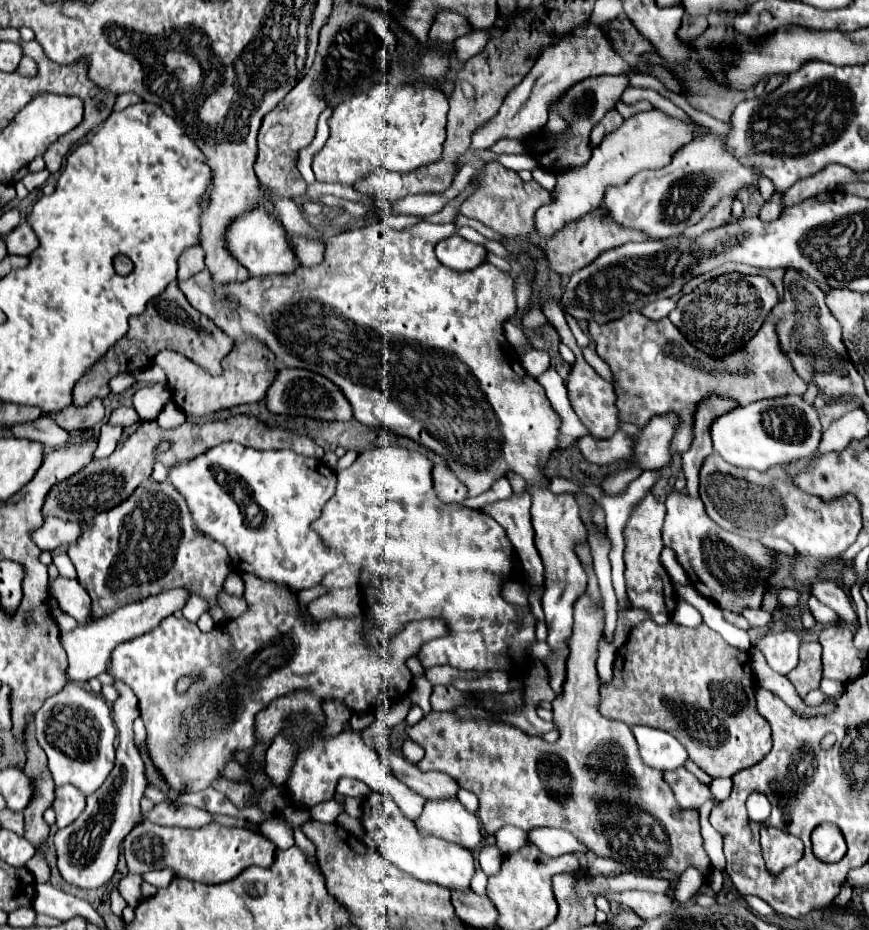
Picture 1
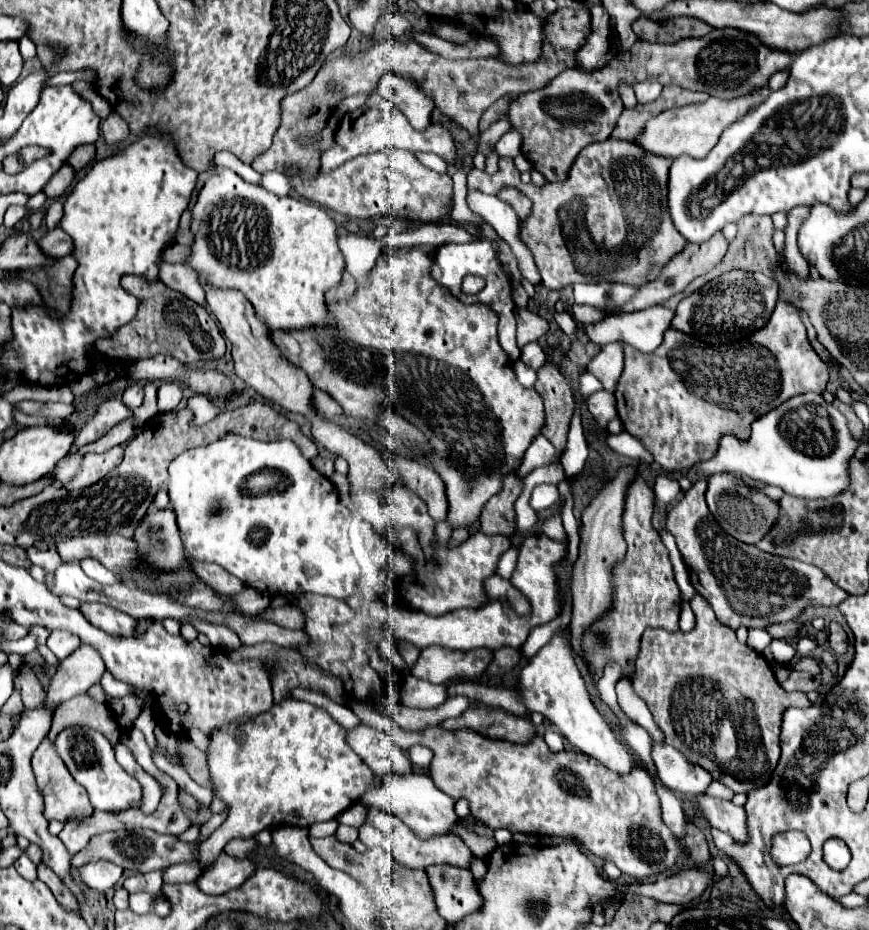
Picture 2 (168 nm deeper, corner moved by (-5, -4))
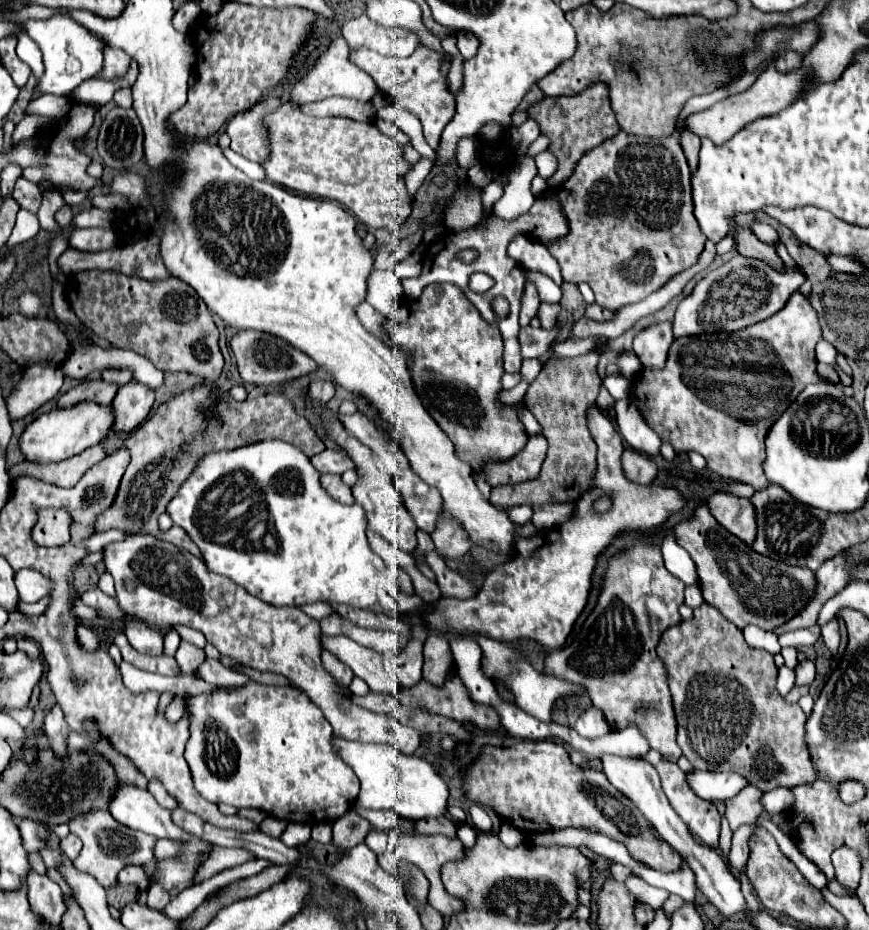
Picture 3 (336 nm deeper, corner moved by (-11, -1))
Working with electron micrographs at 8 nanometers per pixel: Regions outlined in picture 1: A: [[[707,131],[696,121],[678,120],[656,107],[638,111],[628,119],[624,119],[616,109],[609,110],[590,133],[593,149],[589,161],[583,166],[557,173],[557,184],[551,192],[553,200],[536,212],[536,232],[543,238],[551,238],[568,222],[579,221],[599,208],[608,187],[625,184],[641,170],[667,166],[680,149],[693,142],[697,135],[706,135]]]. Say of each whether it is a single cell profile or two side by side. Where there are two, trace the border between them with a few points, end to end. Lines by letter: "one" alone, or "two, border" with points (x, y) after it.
A: two, border (624, 119), (621, 124), (610, 131), (593, 147)

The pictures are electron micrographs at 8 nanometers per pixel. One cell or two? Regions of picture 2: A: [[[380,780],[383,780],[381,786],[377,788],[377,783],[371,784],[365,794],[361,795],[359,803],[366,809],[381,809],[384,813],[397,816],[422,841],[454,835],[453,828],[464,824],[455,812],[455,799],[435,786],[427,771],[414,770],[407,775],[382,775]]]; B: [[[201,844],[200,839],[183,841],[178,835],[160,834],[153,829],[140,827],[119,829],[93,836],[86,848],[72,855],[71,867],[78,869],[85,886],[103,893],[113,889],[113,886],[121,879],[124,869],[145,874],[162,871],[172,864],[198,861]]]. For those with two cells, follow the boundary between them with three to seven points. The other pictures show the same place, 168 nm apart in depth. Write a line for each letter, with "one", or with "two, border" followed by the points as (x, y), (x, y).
A: one
B: two, border (77, 868), (87, 861), (96, 860), (99, 857), (113, 861), (124, 868)

